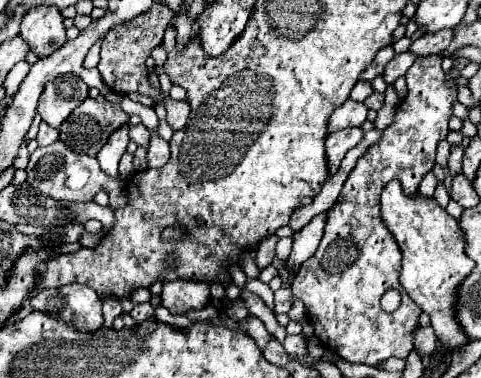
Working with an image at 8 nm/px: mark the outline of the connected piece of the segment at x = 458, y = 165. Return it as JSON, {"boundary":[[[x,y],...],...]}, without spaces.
{"boundary":[[[452,146],[452,154],[448,158],[448,170],[450,170],[452,178],[462,172],[462,154],[464,154],[462,146]]]}

